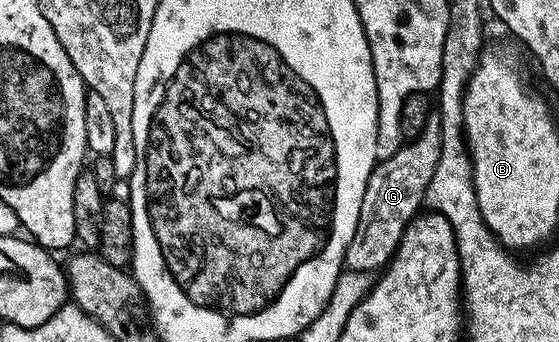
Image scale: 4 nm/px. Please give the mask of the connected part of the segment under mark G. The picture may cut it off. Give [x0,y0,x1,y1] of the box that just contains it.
[344,114,441,274]

